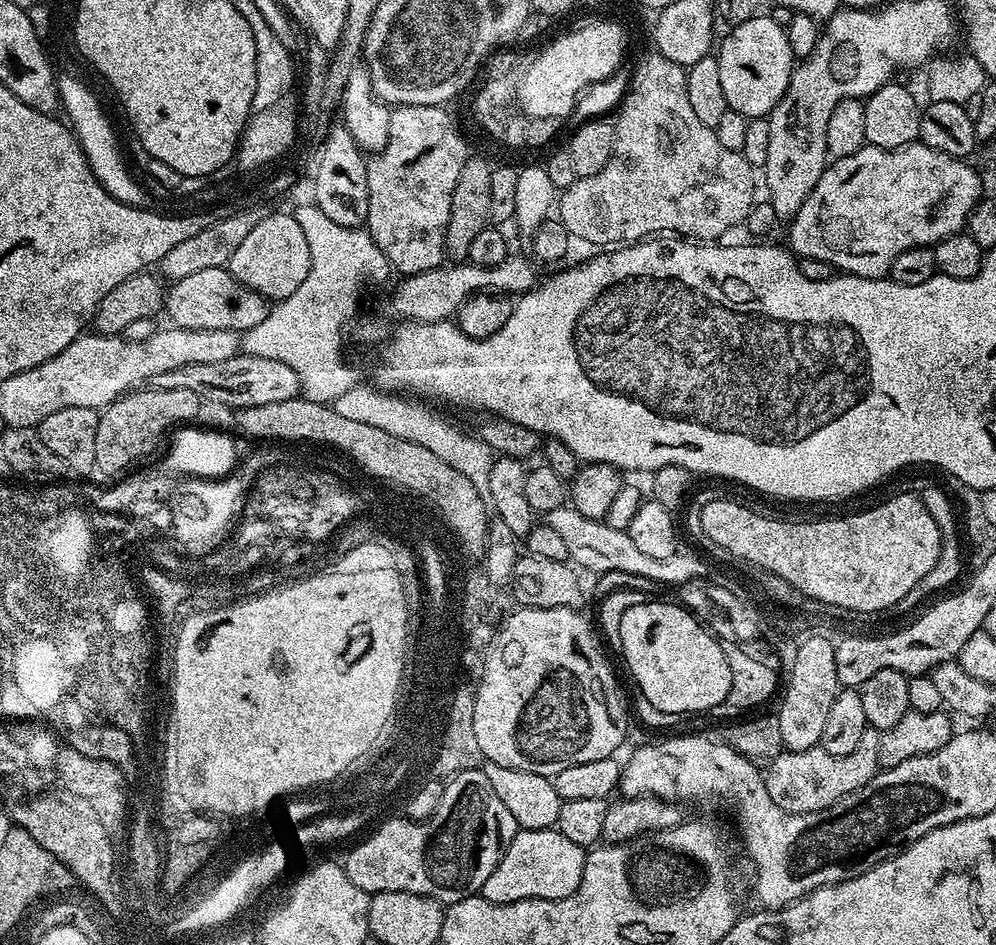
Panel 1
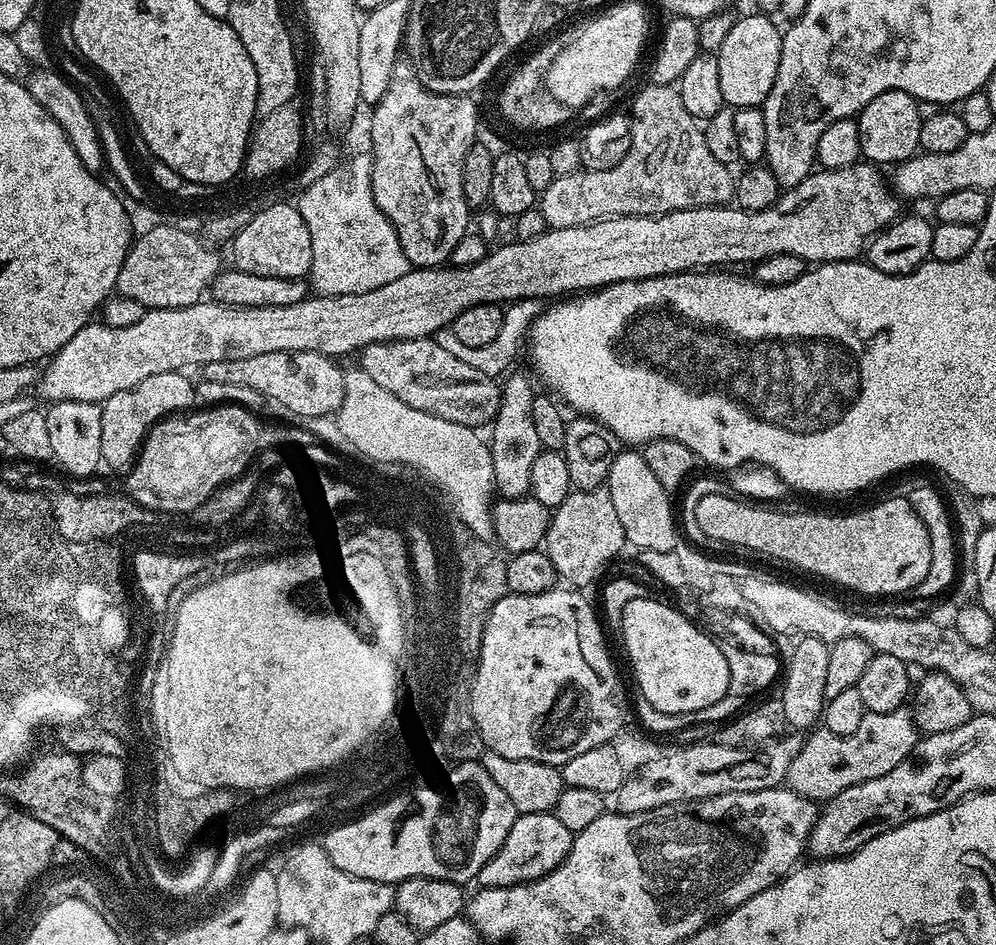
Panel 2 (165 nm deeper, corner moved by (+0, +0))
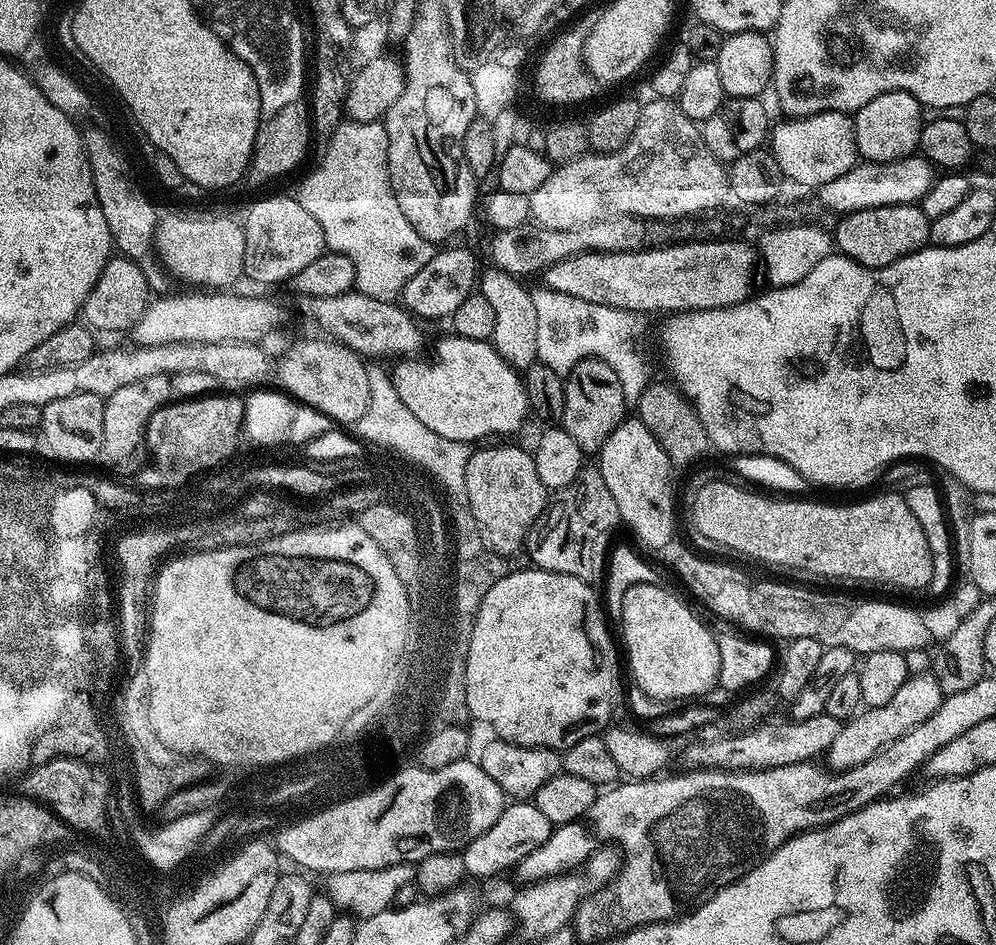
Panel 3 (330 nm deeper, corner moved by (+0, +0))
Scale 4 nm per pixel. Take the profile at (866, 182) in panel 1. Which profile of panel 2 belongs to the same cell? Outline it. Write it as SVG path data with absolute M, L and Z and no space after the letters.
M857 162L850 168L816 170L794 187L781 191L774 206L757 212L748 212L739 206L687 208L661 216L613 216L611 220L598 220L595 224L583 224L577 228L549 228L538 238L516 240L501 248L493 247L488 255L465 268L413 267L402 274L402 278L394 278L394 282L386 282L386 286L378 286L378 290L366 290L366 294L309 294L302 302L294 302L294 306L230 306L201 302L185 308L154 308L145 311L144 316L134 322L134 326L121 328L109 328L103 322L89 322L47 361L48 369L45 367L40 373L38 392L40 390L48 402L73 400L103 405L105 400L118 394L118 390L130 390L130 386L138 386L142 378L192 370L188 368L195 364L203 366L210 362L254 358L254 354L298 350L341 358L347 352L355 353L374 342L432 338L438 329L449 327L452 320L462 314L462 310L470 310L470 306L479 304L531 300L544 296L558 298L563 294L595 290L627 280L675 276L677 272L708 270L713 266L732 266L728 264L751 265L774 254L794 254L817 265L852 262L859 257L856 256L859 252L861 255L867 249L872 237L893 224L902 212L901 201L886 183L885 177L884 180L880 177L880 172L879 167L868 162Z

